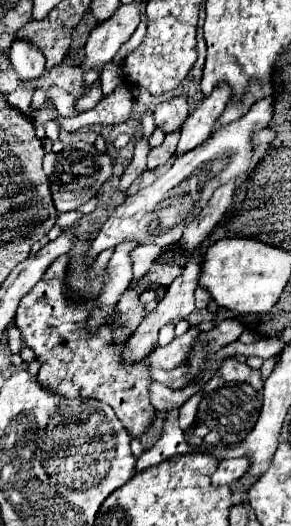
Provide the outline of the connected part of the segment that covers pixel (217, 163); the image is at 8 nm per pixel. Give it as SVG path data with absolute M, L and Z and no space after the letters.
M264 97L264 99L256 101L246 115L220 127L200 147L196 147L196 149L184 153L184 157L176 159L174 165L152 185L140 189L136 195L126 197L126 201L114 209L114 215L100 229L88 255L96 257L100 251L104 251L108 247L116 247L122 241L136 241L138 245L154 243L160 247L176 243L180 239L184 227L188 223L192 223L192 219L204 209L204 205L208 203L212 193L220 185L240 177L248 169L250 159L252 159L252 149L254 149L252 137L260 129L268 127L272 115L274 115L272 97Z

